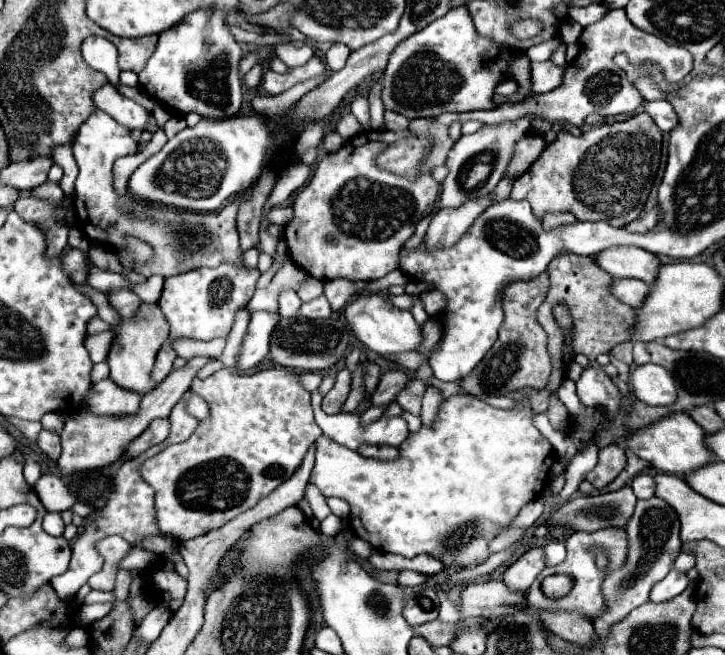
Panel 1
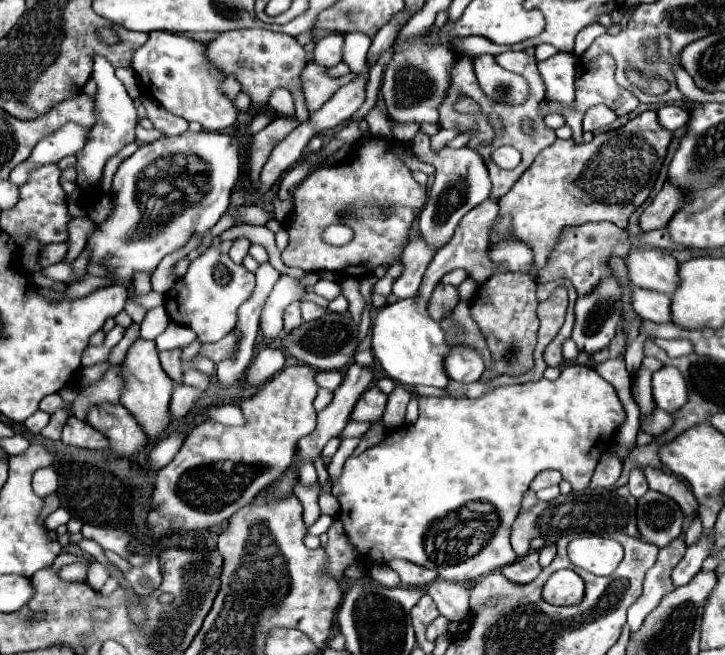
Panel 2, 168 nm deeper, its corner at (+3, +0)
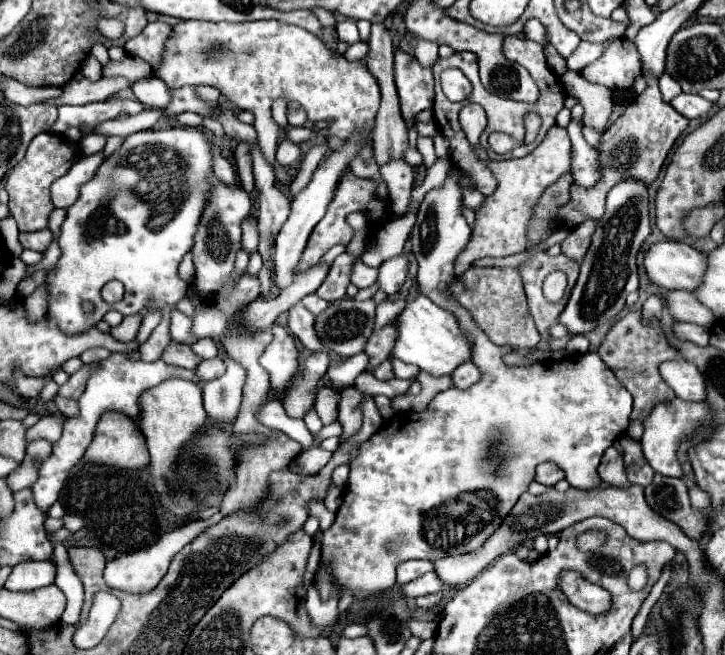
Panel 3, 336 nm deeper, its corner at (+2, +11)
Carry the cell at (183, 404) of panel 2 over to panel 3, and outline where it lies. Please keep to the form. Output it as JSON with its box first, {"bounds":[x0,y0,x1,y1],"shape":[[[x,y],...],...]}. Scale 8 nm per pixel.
{"bounds":[195,358,225,382],"shape":[[[215,358],[215,360],[203,360],[203,362],[195,368],[197,378],[203,380],[203,382],[215,380],[215,378],[219,378],[223,372],[225,372],[225,368],[223,368],[223,360],[221,360],[221,358]]]}

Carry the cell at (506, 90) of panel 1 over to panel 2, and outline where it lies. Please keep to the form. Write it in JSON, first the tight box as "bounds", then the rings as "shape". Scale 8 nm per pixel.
{"bounds":[472,55,528,105],"shape":[[[478,55],[472,63],[482,91],[492,101],[519,105],[526,100],[528,85],[524,77],[498,67],[492,55]]]}

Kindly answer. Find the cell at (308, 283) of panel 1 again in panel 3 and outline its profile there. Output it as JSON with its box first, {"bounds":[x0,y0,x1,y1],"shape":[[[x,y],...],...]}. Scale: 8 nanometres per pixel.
{"bounds":[317,252,357,302],"shape":[[[347,252],[339,254],[335,258],[335,262],[331,264],[329,268],[329,274],[327,278],[323,280],[323,284],[319,286],[317,294],[327,300],[327,302],[333,302],[333,300],[339,300],[339,298],[345,298],[345,290],[349,286],[349,274],[351,274],[351,266],[357,258],[349,256]]]}

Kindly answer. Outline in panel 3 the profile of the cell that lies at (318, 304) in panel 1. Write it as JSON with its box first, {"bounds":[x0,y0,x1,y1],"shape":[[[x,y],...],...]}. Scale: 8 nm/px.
{"bounds":[301,294,327,316],"shape":[[[309,294],[309,296],[305,296],[301,302],[303,302],[305,308],[307,308],[311,314],[315,314],[315,316],[327,308],[327,302],[321,300],[317,294]]]}

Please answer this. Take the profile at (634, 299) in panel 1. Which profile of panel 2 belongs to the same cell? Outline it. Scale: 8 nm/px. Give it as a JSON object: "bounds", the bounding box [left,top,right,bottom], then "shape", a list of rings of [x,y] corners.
{"bounds":[632,287,672,323],"shape":[[[636,287],[632,293],[632,305],[634,305],[634,311],[642,319],[650,319],[654,323],[668,323],[668,321],[672,323],[672,319],[670,319],[670,295]]]}

